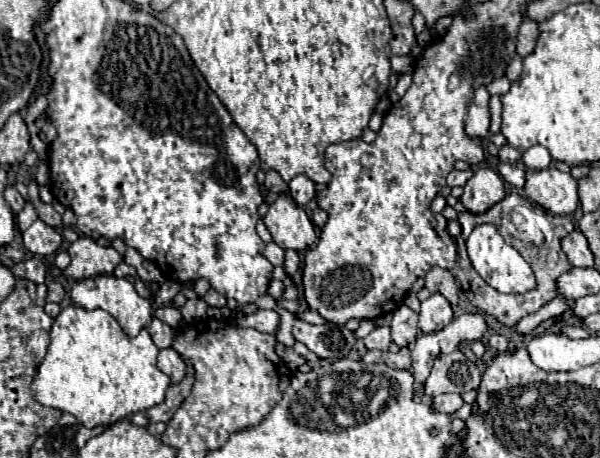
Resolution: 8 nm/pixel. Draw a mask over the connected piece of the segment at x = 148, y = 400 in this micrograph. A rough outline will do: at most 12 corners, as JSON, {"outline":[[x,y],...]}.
{"outline":[[67,306],[31,384],[85,428],[165,400],[143,328]]}

